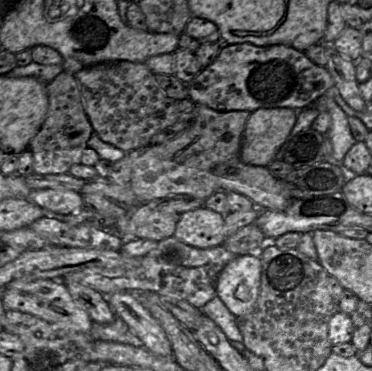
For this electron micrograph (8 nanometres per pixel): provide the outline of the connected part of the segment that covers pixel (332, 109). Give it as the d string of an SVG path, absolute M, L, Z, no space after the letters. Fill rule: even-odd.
M325 93L311 106L329 112L331 123L325 135L332 144L331 159L341 165L348 150L356 143L351 134L348 116L331 97L326 97Z

